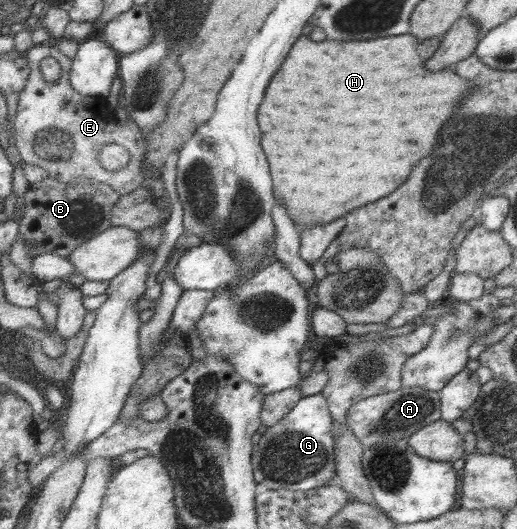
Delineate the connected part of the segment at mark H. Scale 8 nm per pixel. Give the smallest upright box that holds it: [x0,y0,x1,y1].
[257,34,470,227]

